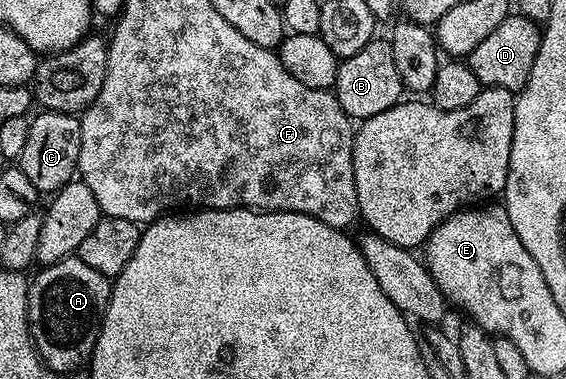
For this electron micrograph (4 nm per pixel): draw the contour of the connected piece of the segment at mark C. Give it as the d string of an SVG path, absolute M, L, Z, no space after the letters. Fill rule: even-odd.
M47 110L37 111L37 116L33 115L30 120L30 134L26 137L26 146L22 146L22 154L18 161L18 167L26 174L26 178L30 178L30 182L34 182L34 186L41 194L55 194L60 191L62 186L66 186L77 175L78 172L78 154L82 146L82 138L80 137L80 116L71 112L50 112Z

